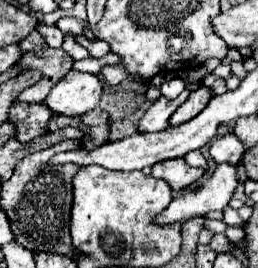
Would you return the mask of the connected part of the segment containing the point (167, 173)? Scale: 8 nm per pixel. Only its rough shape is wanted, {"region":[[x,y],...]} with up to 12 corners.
{"region":[[183,158],[153,166],[153,176],[185,190],[205,174]]}

